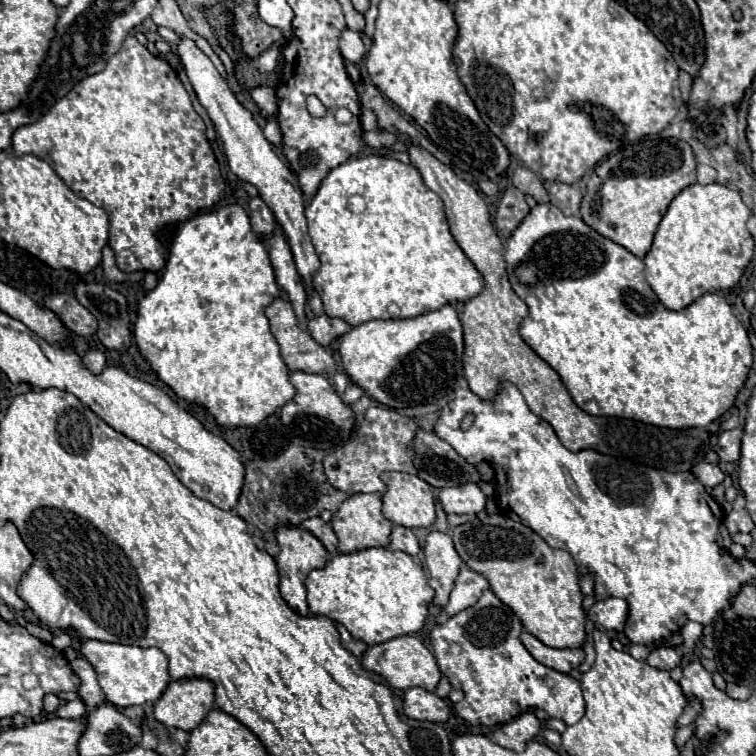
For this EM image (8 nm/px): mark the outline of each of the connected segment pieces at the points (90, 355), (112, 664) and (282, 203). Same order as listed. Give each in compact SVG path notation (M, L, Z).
M88 350L84 354L84 358L82 358L82 364L84 364L84 368L94 370L94 374L100 374L104 370L104 366L106 366L106 358L104 358L104 354L100 350Z
M84 640L80 652L94 666L106 698L118 708L142 706L144 702L150 700L156 702L166 690L166 686L170 684L168 656L158 648L140 648L140 646L110 644L100 640Z
M180 36L180 42L176 46L176 56L178 56L180 64L184 66L184 72L186 72L188 80L190 80L200 104L206 108L208 116L212 118L212 122L216 126L216 132L220 134L220 140L222 140L224 154L228 158L230 170L240 180L246 180L246 182L254 184L258 188L260 196L264 198L264 202L272 208L272 212L276 216L276 222L286 232L286 238L288 238L292 254L294 254L296 268L298 268L300 276L304 278L304 282L308 284L308 288L312 288L312 276L320 268L320 260L318 260L318 256L314 252L314 246L312 246L312 240L308 236L306 216L304 216L304 196L300 192L300 186L298 186L298 180L296 180L294 172L274 152L270 142L264 138L262 128L256 124L252 114L236 100L236 96L228 88L226 80L214 68L210 58L196 46L194 40Z

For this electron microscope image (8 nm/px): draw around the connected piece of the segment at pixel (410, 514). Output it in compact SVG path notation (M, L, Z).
M384 472L388 490L382 496L382 512L394 524L406 528L428 528L436 518L434 492L422 478L404 472Z

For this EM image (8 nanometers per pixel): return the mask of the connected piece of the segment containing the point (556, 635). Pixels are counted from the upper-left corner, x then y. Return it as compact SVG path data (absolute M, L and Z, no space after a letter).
M498 512L452 528L452 540L460 558L490 580L492 592L516 612L532 636L550 648L582 648L586 644L580 572L566 550L550 548L532 528Z

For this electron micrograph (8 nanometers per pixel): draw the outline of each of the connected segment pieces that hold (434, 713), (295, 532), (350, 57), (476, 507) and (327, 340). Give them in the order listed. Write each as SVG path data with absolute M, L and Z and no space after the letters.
M410 688L404 694L404 714L414 720L446 722L450 716L450 706L436 692L424 688Z
M280 524L276 528L276 542L278 542L278 548L280 548L280 552L276 556L276 564L278 564L278 572L280 572L280 592L282 592L282 598L300 616L308 616L304 580L310 574L310 570L322 568L326 564L328 552L326 552L322 542L312 532L306 532L304 528L296 528L296 526L288 526L288 524Z
M344 30L342 32L342 36L340 36L340 50L342 50L342 56L348 62L352 62L352 64L358 64L362 60L362 56L366 54L362 36L358 32L352 32L352 30Z
M464 484L464 486L454 486L454 488L444 488L438 498L440 498L444 510L454 512L454 514L476 516L486 506L486 494L478 488L478 484Z
M326 314L314 316L314 318L308 320L308 330L310 330L312 338L314 338L318 344L326 346L326 348L328 348L338 336L346 334L350 328L352 328L352 326L346 324L344 320L340 320L340 318L330 318L330 316L326 316Z

